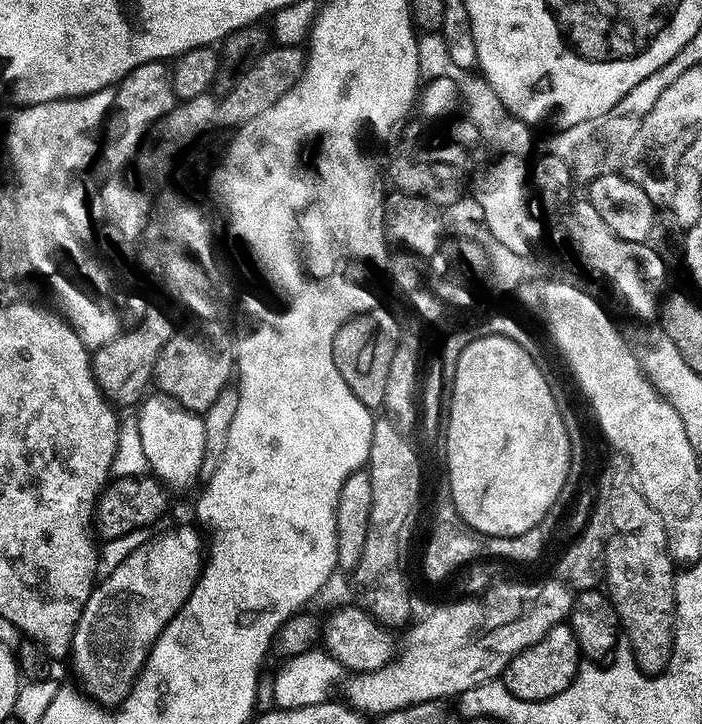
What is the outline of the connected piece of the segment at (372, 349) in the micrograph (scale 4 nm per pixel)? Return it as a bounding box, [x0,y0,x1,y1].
[334,306,402,410]

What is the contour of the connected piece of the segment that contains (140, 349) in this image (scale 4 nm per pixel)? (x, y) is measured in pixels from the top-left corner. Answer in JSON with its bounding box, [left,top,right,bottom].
[91,306,178,409]

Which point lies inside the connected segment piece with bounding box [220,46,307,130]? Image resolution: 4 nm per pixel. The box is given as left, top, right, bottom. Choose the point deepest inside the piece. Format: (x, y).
(261, 86)

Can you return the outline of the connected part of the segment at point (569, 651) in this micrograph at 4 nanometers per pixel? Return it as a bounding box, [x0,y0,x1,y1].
[502,622,582,703]

